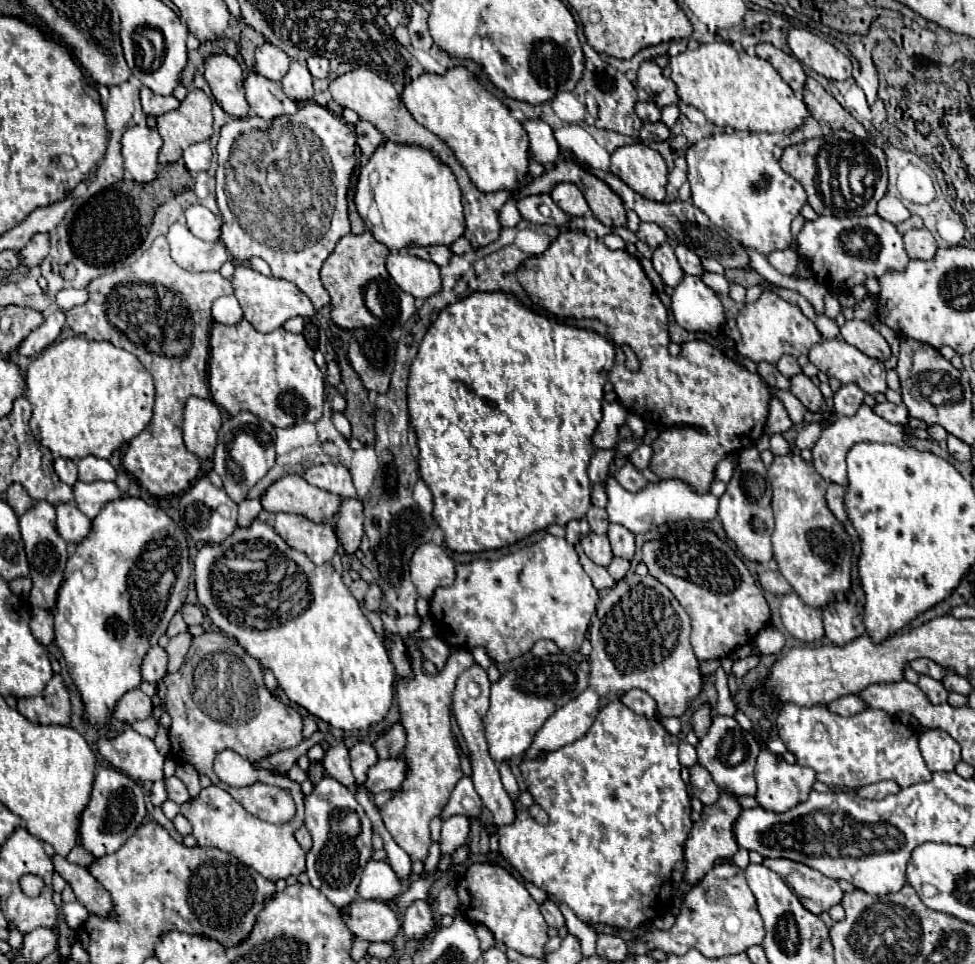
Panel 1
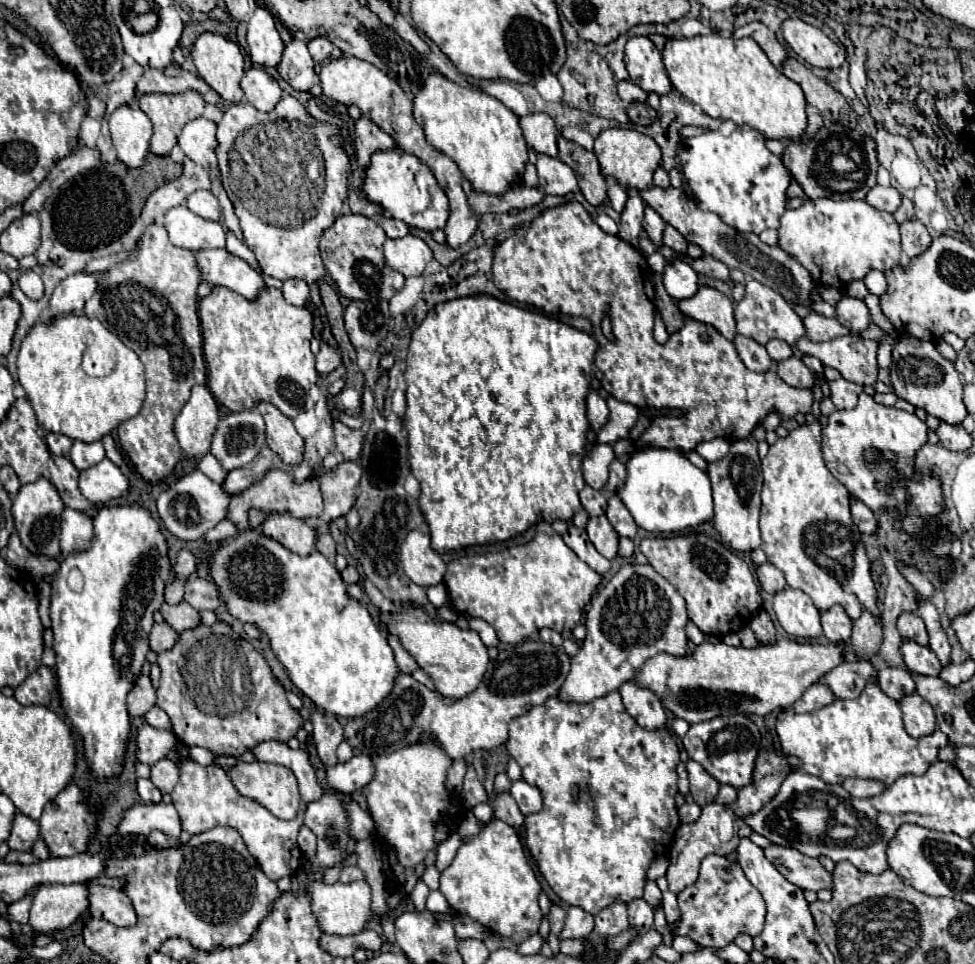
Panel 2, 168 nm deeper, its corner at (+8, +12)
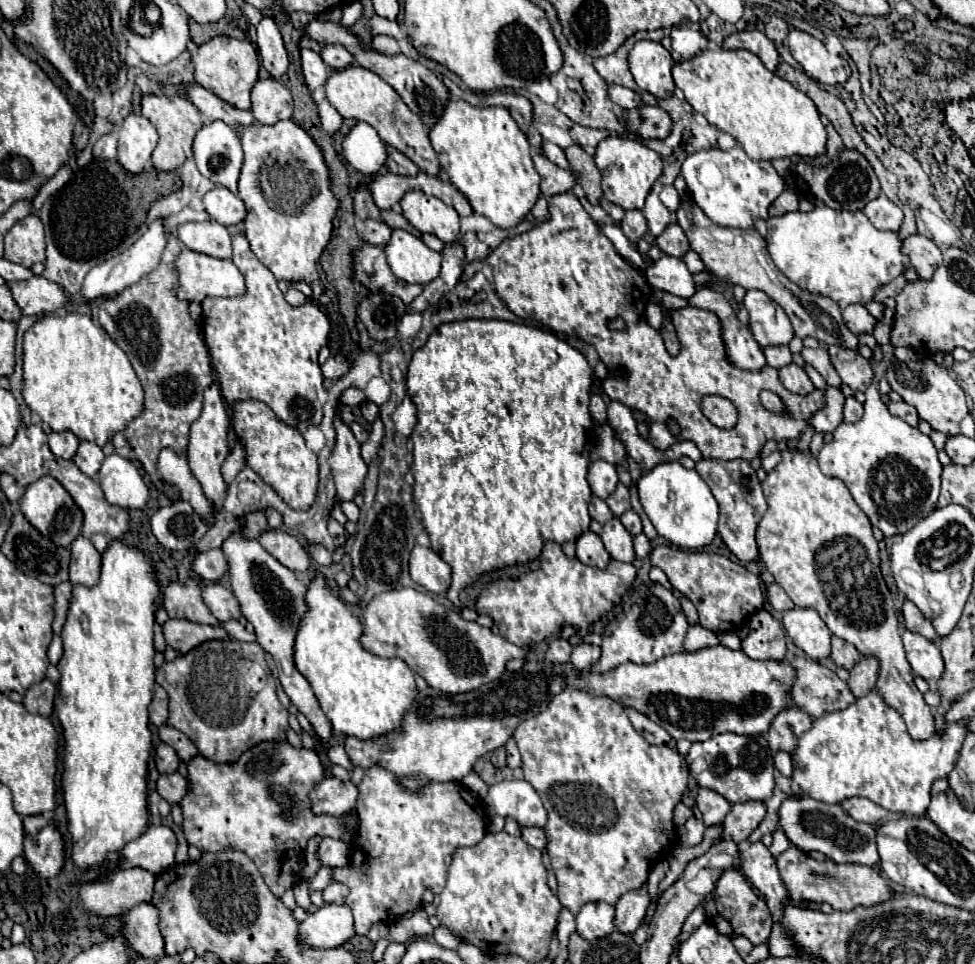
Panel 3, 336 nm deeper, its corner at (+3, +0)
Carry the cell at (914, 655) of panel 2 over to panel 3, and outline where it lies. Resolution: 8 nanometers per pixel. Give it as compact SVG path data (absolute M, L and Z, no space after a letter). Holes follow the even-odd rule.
M908 630L902 634L902 642L906 650L906 660L910 662L910 668L914 674L922 676L926 682L934 682L942 678L944 662L934 642Z

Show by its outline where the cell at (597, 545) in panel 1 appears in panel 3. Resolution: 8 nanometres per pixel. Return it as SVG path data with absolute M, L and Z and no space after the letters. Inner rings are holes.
M612 518L604 524L604 530L600 534L604 548L608 550L612 560L620 562L634 562L634 548L632 548L632 536L626 532L622 522L618 518Z

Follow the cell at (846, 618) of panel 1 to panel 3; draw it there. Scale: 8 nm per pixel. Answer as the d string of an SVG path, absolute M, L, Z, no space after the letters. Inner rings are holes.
M832 636L832 654L830 656L838 666L844 666L848 670L860 660L860 652L852 644L848 644L836 636Z

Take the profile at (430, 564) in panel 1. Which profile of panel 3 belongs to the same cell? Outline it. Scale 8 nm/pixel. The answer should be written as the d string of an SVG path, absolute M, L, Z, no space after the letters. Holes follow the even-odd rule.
M418 544L410 554L410 576L416 584L434 594L446 592L452 582L450 566L432 548L424 548Z

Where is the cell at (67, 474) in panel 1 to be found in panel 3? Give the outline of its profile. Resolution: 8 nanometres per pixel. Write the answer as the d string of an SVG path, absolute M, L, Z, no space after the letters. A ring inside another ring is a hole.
M52 432L48 436L48 444L50 444L50 450L56 458L64 458L64 460L72 460L76 450L78 450L78 444L80 440L72 434L72 432Z

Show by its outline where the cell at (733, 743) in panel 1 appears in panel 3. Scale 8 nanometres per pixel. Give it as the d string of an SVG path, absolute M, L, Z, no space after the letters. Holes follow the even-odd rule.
M718 734L704 742L694 742L686 756L690 774L700 786L706 786L722 794L730 804L746 800L768 800L774 790L774 762L772 752L764 736L740 736L740 734Z

